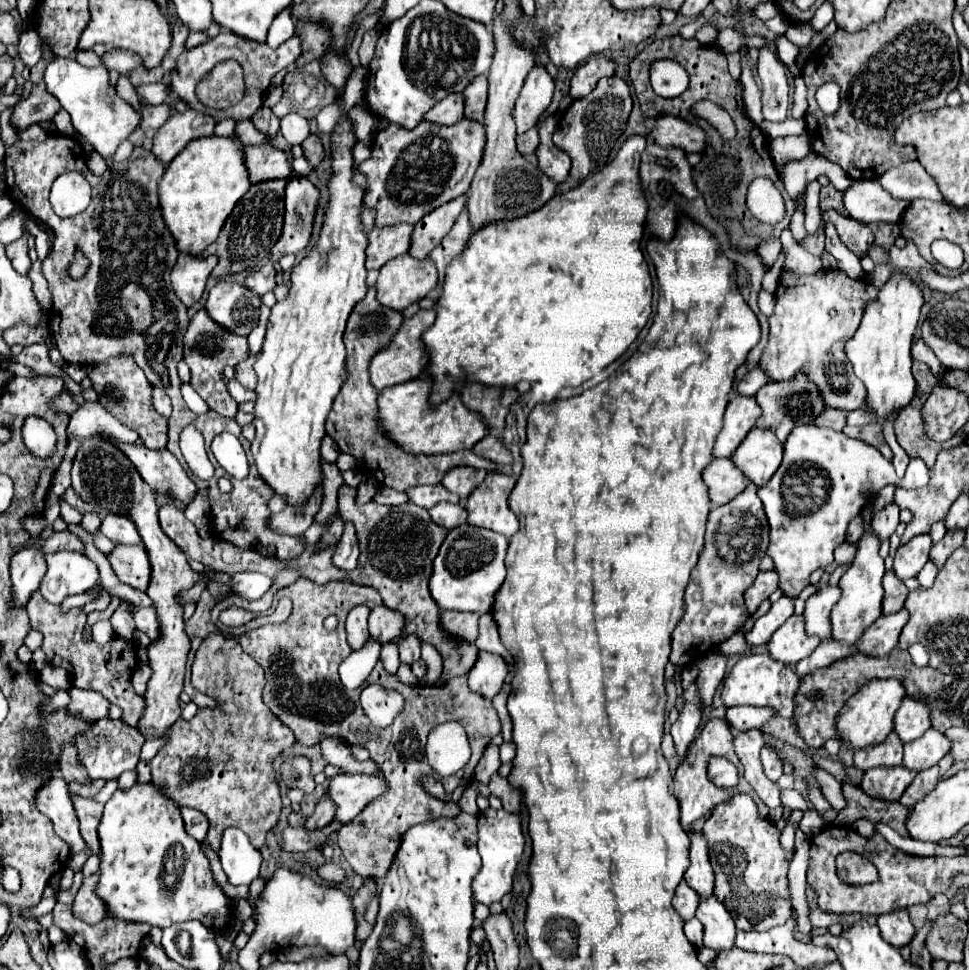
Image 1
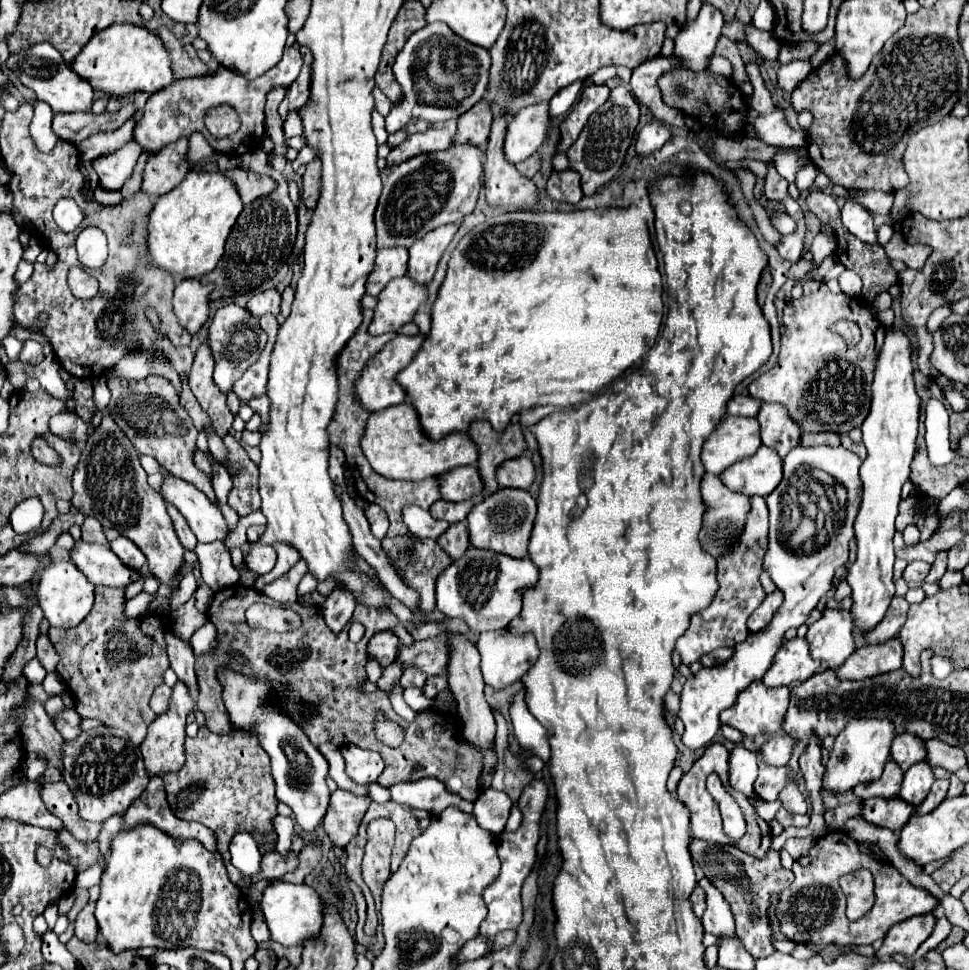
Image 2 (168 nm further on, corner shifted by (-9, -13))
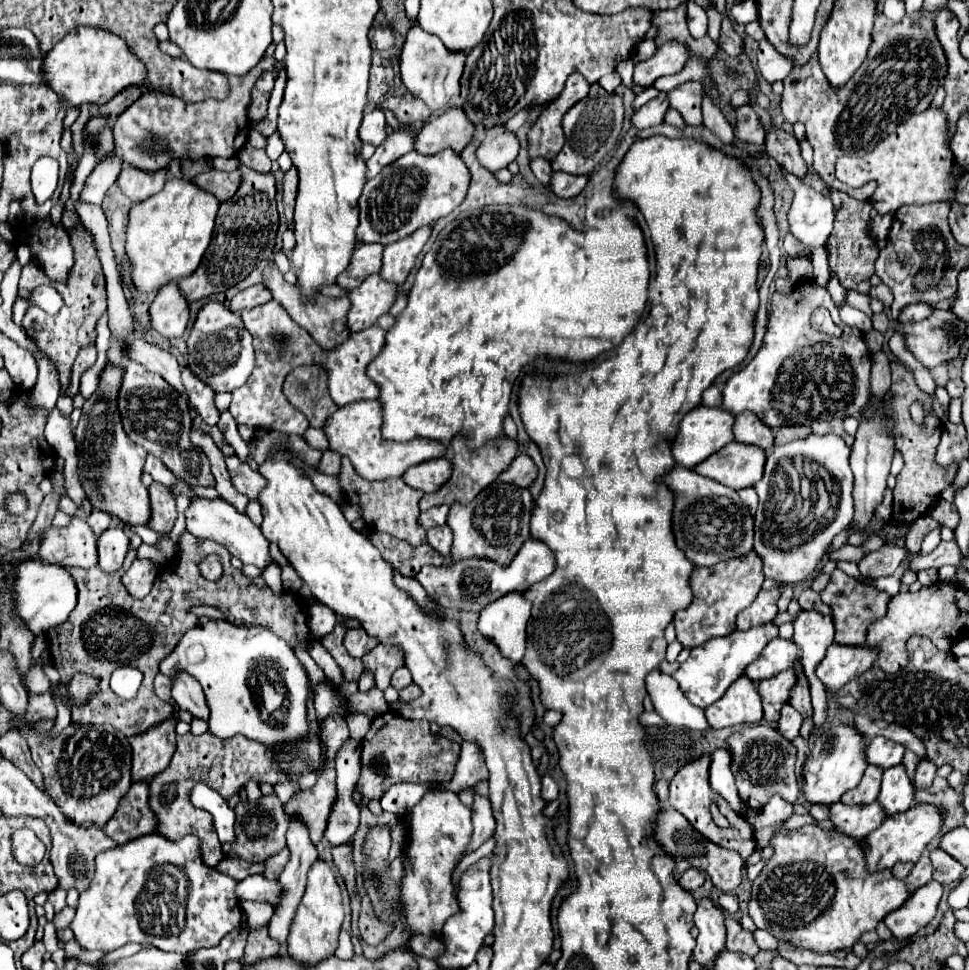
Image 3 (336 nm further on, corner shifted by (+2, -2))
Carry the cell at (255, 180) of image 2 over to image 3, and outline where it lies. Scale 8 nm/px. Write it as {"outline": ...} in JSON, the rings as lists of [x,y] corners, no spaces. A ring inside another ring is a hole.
{"outline":[[[209,169],[201,175],[197,175],[193,179],[195,185],[199,185],[201,189],[207,189],[211,191],[219,201],[225,201],[225,199],[231,199],[235,195],[235,191],[239,189],[239,183],[241,183],[241,173],[239,171],[231,171],[231,173],[225,173],[225,171],[217,171],[217,169]]]}

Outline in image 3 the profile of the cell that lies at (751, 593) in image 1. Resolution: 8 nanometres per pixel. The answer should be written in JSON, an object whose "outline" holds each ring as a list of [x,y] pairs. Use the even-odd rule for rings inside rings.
{"outline":[[[773,587],[769,591],[759,591],[755,601],[737,615],[737,629],[745,631],[753,625],[773,621],[777,617],[777,599],[779,599],[779,587]]]}

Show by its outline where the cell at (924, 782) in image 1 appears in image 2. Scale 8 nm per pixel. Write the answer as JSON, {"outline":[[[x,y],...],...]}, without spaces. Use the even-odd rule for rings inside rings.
{"outline":[[[936,780],[932,784],[926,800],[916,808],[916,814],[928,814],[928,812],[932,812],[946,798],[946,790],[948,790],[948,780]]]}

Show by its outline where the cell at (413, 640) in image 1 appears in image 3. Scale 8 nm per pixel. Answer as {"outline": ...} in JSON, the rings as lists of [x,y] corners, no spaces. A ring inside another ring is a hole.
{"outline":[[[399,667],[395,673],[393,673],[393,679],[391,679],[391,685],[395,687],[395,689],[403,689],[403,687],[407,687],[407,685],[411,685],[411,675],[409,675],[409,669],[407,667]]]}

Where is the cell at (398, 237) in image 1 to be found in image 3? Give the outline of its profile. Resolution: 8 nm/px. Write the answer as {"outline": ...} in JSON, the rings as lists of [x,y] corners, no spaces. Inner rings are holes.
{"outline":[[[357,243],[349,267],[337,277],[337,285],[351,291],[359,287],[367,275],[381,271],[383,249],[381,243]]]}

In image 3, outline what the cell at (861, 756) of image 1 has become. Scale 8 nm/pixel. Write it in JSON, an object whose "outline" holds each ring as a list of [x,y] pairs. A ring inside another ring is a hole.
{"outline":[[[869,765],[865,769],[865,775],[863,779],[859,781],[857,787],[849,789],[845,795],[843,795],[843,803],[849,803],[849,805],[861,805],[861,803],[873,803],[879,795],[879,785],[881,785],[881,775],[883,775],[883,769],[881,767],[875,767],[875,765]]]}

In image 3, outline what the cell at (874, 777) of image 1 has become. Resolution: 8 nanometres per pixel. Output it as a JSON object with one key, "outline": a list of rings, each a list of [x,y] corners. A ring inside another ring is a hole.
{"outline":[[[839,801],[831,805],[831,821],[835,823],[837,831],[859,841],[881,827],[885,821],[885,811],[881,809],[879,801],[867,805],[845,805]]]}

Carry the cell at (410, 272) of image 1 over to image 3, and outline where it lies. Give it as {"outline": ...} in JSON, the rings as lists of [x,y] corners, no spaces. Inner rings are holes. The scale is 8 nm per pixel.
{"outline":[[[379,273],[369,275],[357,289],[349,291],[351,311],[349,311],[349,329],[361,331],[377,323],[377,319],[389,313],[397,297],[397,285],[381,279]]]}

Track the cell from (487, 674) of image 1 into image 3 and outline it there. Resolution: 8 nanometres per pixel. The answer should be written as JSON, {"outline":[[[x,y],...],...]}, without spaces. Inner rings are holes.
{"outline":[[[505,595],[505,599],[497,599],[497,603],[481,611],[477,631],[487,637],[505,659],[519,663],[527,649],[525,627],[529,613],[531,603],[527,599],[521,595]]]}

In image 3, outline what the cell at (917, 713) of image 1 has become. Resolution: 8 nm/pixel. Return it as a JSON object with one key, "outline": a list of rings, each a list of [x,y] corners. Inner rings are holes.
{"outline":[[[881,735],[871,739],[867,745],[867,761],[871,765],[883,767],[883,769],[889,769],[889,767],[901,763],[903,753],[905,753],[905,747],[901,747],[901,743],[895,743]]]}

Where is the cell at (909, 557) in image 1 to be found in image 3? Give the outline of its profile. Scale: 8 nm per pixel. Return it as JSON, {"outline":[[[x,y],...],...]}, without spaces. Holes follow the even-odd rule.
{"outline":[[[883,545],[881,549],[865,555],[859,561],[859,571],[863,577],[871,577],[871,579],[893,575],[893,571],[903,563],[905,555],[907,555],[907,551],[903,547]]]}

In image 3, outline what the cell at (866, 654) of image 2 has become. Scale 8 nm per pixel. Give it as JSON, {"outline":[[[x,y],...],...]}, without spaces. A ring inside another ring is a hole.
{"outline":[[[833,643],[817,667],[817,677],[829,691],[833,691],[837,687],[843,687],[849,679],[857,679],[857,675],[871,669],[875,661],[877,647]]]}

